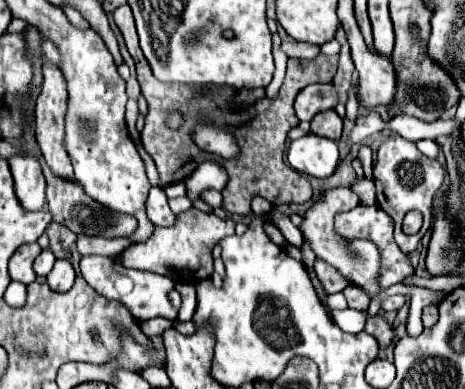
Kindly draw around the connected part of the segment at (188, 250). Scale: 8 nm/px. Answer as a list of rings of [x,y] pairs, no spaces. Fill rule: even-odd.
[[[195,207],[177,215],[171,227],[155,227],[151,237],[143,243],[133,243],[121,253],[121,265],[141,271],[153,271],[173,279],[175,283],[199,283],[213,275],[211,251],[215,243],[235,233],[235,221],[223,221],[213,213],[203,213]]]

